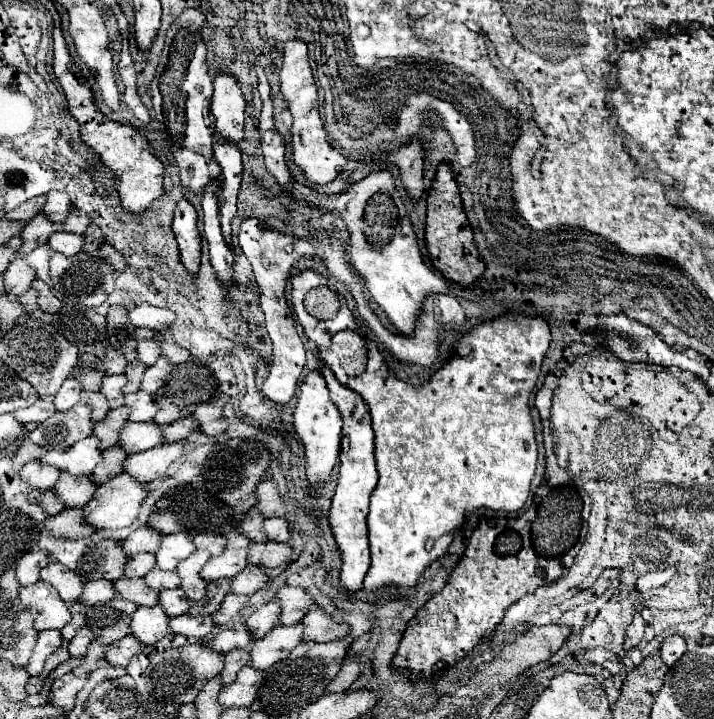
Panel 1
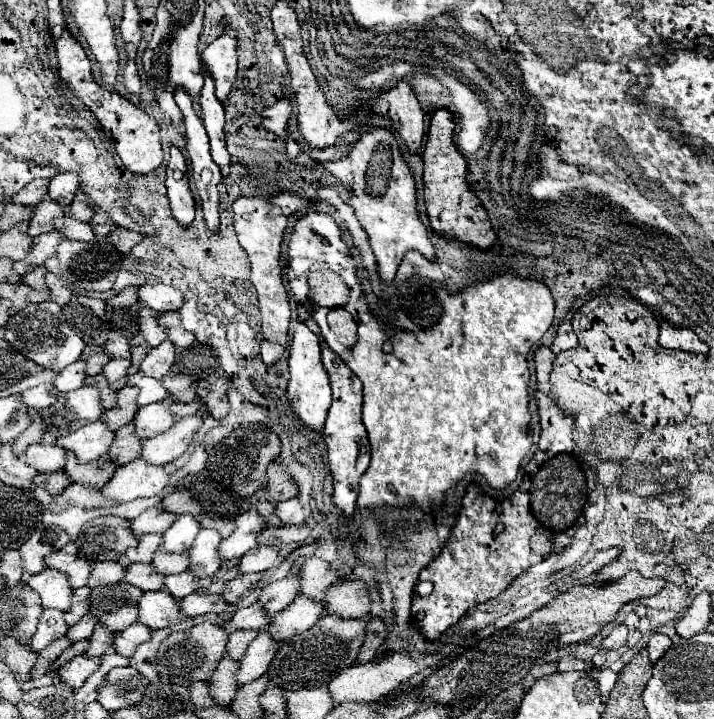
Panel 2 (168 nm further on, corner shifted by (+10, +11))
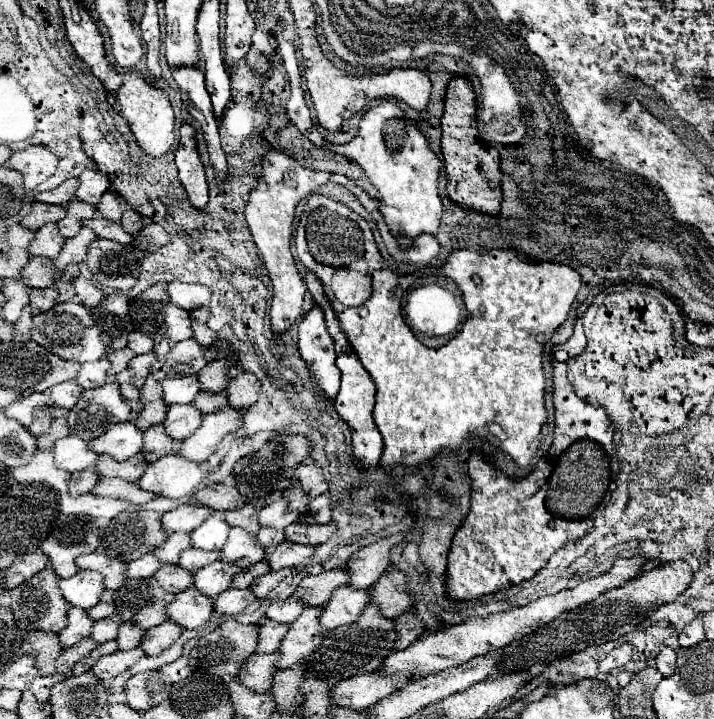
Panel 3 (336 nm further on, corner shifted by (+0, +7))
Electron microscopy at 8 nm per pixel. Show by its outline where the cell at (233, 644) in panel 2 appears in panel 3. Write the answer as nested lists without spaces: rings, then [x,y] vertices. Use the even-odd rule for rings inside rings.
[[[268,620],[260,626],[260,638],[258,638],[258,650],[260,654],[278,652],[278,642],[282,642],[282,636],[288,632],[288,624],[278,624],[274,620]]]

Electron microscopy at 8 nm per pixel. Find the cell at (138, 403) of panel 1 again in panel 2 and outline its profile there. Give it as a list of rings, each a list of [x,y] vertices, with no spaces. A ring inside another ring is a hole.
[[[140,372],[130,376],[128,378],[128,384],[136,386],[140,390],[138,394],[138,400],[136,404],[138,406],[144,406],[144,404],[152,404],[152,402],[160,402],[168,396],[168,392],[162,388],[162,382],[156,380],[156,378],[148,378],[148,376],[142,376]]]

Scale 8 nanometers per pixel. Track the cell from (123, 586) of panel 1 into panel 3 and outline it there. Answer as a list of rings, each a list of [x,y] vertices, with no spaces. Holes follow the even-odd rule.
[[[164,564],[154,578],[160,582],[164,590],[172,594],[178,594],[194,584],[194,572],[186,572],[178,564]]]

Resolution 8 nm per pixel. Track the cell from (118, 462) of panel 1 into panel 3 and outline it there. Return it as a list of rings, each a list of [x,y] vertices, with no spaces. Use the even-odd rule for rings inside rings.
[[[156,424],[156,426],[150,426],[144,432],[144,450],[142,450],[142,454],[146,456],[148,462],[154,462],[160,456],[172,452],[172,444],[174,444],[174,440],[166,434],[164,424]]]

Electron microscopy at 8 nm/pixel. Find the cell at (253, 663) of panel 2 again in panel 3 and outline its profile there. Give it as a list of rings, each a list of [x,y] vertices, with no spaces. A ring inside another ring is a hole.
[[[308,606],[294,624],[290,624],[290,632],[280,644],[280,660],[278,668],[290,668],[298,664],[304,656],[314,652],[322,640],[328,636],[328,630],[320,626],[322,606]]]

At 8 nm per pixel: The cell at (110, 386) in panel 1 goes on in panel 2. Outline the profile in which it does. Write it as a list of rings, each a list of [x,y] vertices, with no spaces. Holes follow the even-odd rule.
[[[112,358],[104,368],[102,368],[102,374],[106,376],[106,382],[110,386],[110,390],[120,390],[126,386],[126,380],[128,380],[128,374],[126,374],[126,368],[130,366],[130,358],[124,358],[124,360],[116,360]]]

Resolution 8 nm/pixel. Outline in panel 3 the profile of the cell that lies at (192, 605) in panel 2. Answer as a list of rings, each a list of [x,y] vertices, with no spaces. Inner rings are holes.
[[[228,588],[226,592],[222,592],[220,596],[214,598],[214,608],[220,614],[238,614],[242,612],[246,606],[250,606],[252,602],[256,602],[256,596],[252,592],[252,588]]]

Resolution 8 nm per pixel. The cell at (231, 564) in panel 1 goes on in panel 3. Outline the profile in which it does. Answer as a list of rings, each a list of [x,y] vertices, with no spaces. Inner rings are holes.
[[[284,498],[262,508],[258,512],[258,522],[262,524],[262,530],[258,532],[258,544],[262,544],[264,548],[274,548],[282,544],[286,540],[284,536],[286,526],[296,520],[298,520],[298,512],[290,510]]]

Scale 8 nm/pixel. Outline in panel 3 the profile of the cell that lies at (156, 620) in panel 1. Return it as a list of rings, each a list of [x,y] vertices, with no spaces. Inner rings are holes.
[[[188,588],[176,594],[174,602],[168,604],[168,620],[180,624],[182,628],[200,628],[212,618],[214,602],[210,596],[204,596],[196,588]]]

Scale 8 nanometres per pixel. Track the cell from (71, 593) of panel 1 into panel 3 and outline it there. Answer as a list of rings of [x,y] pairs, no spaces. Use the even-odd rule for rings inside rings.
[[[86,554],[78,556],[76,564],[82,570],[96,570],[104,576],[106,590],[118,590],[126,582],[126,562],[118,558],[108,558],[106,554]]]

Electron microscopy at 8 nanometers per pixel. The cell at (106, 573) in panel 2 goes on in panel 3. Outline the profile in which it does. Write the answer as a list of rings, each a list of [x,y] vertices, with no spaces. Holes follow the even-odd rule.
[[[146,554],[128,564],[126,576],[128,578],[148,578],[148,576],[154,576],[160,566],[162,566],[162,562],[154,554]]]

